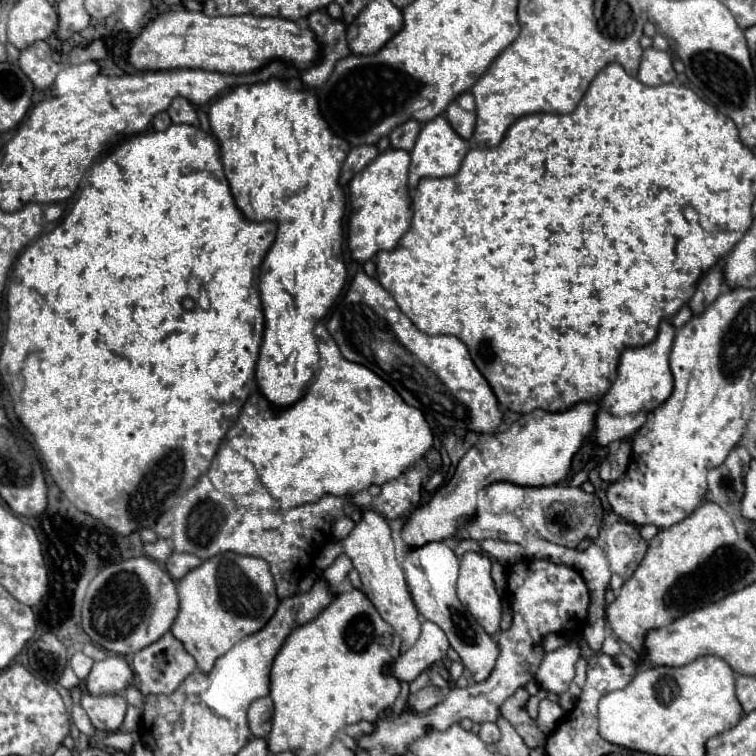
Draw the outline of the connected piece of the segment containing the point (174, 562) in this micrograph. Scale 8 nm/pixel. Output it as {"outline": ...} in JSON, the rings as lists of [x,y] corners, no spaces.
{"outline":[[[173,553],[169,559],[167,559],[167,563],[165,563],[165,569],[169,571],[169,575],[173,577],[173,579],[181,579],[181,577],[185,577],[191,569],[195,569],[195,567],[199,567],[203,561],[199,559],[199,557],[195,557],[193,553]]]}

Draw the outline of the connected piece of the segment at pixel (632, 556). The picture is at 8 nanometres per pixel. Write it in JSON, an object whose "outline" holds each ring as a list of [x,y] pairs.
{"outline":[[[615,523],[607,533],[607,559],[611,571],[629,579],[639,567],[647,543],[641,539],[639,529],[631,523]]]}

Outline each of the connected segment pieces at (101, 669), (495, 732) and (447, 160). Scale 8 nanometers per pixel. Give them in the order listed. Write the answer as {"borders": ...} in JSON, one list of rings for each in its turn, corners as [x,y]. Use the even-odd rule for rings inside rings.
{"borders":[[[[111,655],[103,661],[93,663],[93,669],[89,677],[85,679],[85,689],[91,695],[107,695],[107,693],[119,693],[133,681],[133,671],[117,655]]],[[[481,723],[481,729],[479,729],[479,739],[483,741],[483,743],[487,743],[487,745],[491,745],[491,743],[497,743],[499,741],[499,737],[501,737],[501,733],[499,733],[499,729],[497,729],[497,725],[495,723]]],[[[439,115],[429,123],[421,125],[417,143],[411,151],[411,165],[409,165],[409,189],[415,189],[415,185],[423,179],[423,177],[449,177],[455,175],[459,171],[459,165],[463,161],[463,157],[469,151],[469,143],[465,139],[461,139],[449,125],[449,121]]]]}

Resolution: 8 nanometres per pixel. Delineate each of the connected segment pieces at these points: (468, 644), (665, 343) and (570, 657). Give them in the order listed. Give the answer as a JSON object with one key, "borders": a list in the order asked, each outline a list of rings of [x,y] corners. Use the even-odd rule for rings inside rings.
{"borders":[[[[427,543],[423,547],[417,547],[417,549],[411,549],[405,563],[403,563],[403,571],[405,571],[405,579],[407,579],[407,585],[409,585],[409,591],[413,595],[413,601],[419,609],[419,613],[437,623],[451,647],[459,653],[461,657],[461,663],[473,673],[473,679],[475,681],[485,681],[493,667],[495,667],[495,661],[499,657],[499,645],[497,641],[471,617],[471,613],[467,613],[457,595],[455,595],[455,581],[457,581],[457,569],[459,569],[459,559],[455,557],[455,553],[445,545],[445,543]]],[[[663,321],[659,327],[659,335],[653,343],[623,351],[617,367],[617,379],[599,401],[601,407],[595,415],[595,443],[599,447],[607,447],[613,441],[623,441],[625,437],[631,437],[635,431],[641,429],[647,413],[659,407],[671,395],[673,375],[669,371],[669,353],[673,347],[673,339],[673,325],[669,321]]],[[[569,641],[557,651],[545,653],[537,669],[535,681],[543,691],[551,691],[557,695],[565,693],[575,677],[575,663],[579,661],[579,657],[581,657],[581,649],[579,643],[575,641]]]]}

